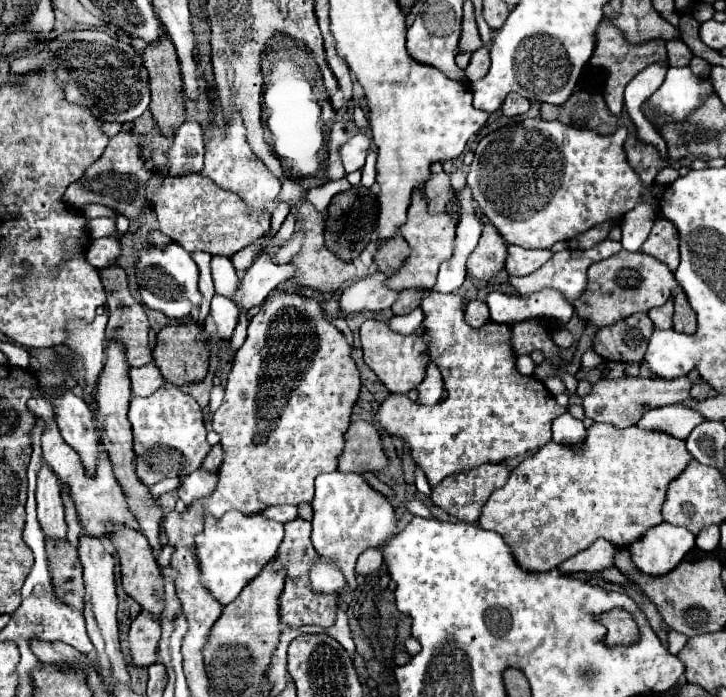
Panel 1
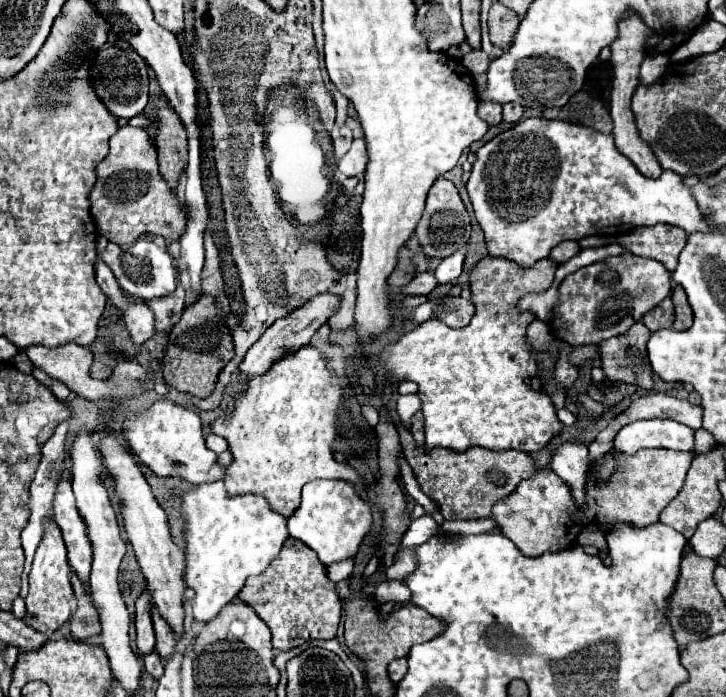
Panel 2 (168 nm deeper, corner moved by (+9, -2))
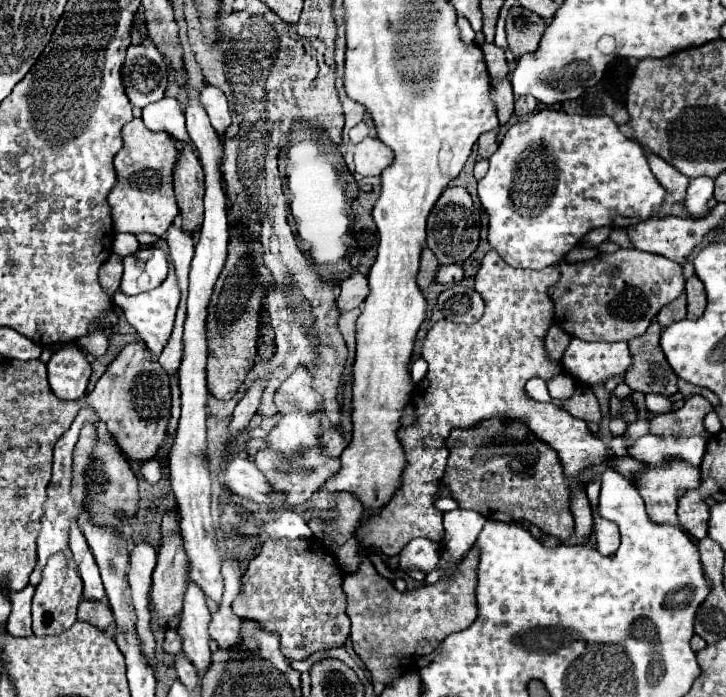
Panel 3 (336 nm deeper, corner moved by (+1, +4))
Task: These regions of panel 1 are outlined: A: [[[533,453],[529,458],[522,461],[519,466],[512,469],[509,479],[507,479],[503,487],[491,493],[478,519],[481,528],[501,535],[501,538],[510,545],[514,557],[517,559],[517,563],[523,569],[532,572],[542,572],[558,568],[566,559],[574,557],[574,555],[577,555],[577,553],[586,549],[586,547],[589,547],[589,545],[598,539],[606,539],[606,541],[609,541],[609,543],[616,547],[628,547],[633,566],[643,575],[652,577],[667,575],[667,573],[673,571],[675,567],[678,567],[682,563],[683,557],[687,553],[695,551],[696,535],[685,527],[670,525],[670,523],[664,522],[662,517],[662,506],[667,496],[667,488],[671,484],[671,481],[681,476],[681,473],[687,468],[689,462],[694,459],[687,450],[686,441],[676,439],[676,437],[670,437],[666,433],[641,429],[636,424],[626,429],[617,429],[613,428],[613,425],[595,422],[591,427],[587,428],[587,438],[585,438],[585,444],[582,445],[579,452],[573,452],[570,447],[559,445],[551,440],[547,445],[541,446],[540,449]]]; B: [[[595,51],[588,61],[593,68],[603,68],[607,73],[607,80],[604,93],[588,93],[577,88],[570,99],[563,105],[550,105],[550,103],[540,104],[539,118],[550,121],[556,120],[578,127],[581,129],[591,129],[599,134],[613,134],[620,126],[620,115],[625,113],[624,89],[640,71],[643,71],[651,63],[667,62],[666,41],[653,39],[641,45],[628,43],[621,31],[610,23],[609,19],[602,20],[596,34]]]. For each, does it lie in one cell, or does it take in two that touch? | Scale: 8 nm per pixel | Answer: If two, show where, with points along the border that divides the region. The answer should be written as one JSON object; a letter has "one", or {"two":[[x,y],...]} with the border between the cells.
{"A":{"two":[[663,522],[655,524],[639,539],[627,546]]},"B":{"two":[[603,93],[606,106],[618,117]]}}

